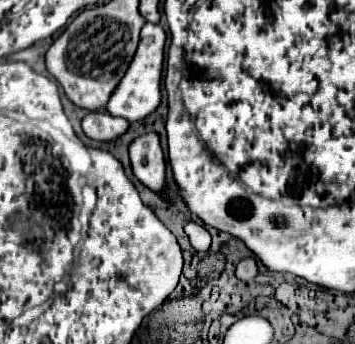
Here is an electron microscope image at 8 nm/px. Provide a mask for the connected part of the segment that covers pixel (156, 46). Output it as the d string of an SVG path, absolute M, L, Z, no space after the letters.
M147 22L141 30L141 40L139 40L139 48L125 72L125 76L121 78L121 82L117 84L117 90L113 90L113 98L109 98L105 110L113 116L121 116L127 122L137 122L143 120L147 114L151 114L159 102L161 102L161 90L159 90L159 80L161 80L161 70L163 70L163 46L165 46L165 32L159 24L151 24Z

